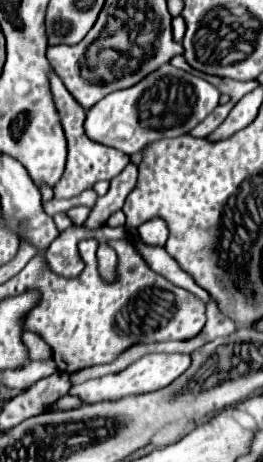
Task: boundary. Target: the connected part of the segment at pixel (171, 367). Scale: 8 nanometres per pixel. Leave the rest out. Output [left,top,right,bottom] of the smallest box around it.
[71,354,191,404]

